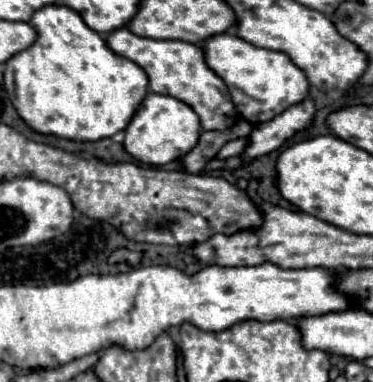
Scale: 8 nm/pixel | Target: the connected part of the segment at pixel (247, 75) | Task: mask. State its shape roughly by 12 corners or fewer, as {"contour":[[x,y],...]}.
{"contour":[[235,33],[205,43],[235,109],[267,123],[309,95],[287,53]]}

